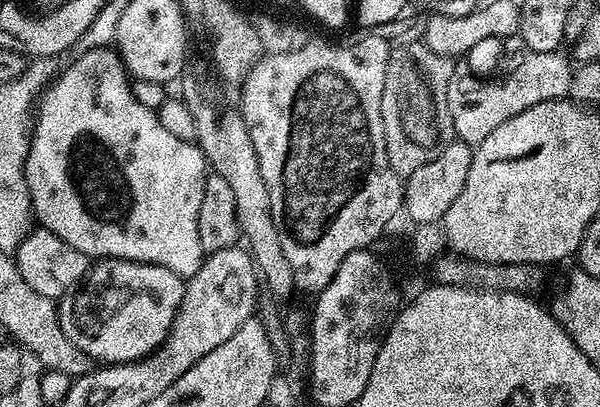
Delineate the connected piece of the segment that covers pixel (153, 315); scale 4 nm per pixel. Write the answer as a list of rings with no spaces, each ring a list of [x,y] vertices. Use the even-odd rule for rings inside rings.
[[[101,258],[90,267],[78,296],[60,301],[57,317],[63,334],[94,362],[105,366],[128,364],[144,360],[169,337],[185,286],[182,277],[163,266]]]

